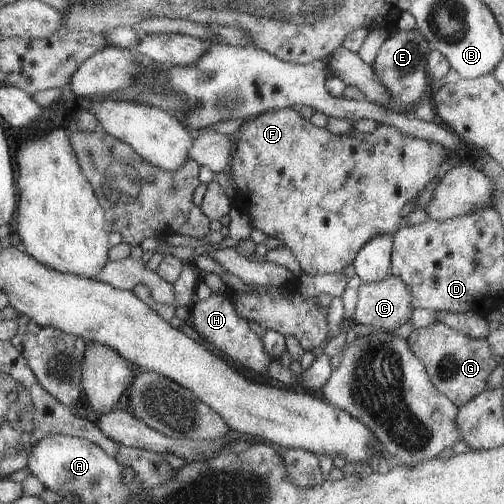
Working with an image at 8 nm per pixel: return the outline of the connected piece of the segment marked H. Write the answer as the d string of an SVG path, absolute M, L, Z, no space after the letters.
M212 294L206 300L194 300L192 303L192 326L198 334L214 347L224 352L242 366L249 368L256 374L264 374L268 370L268 364L272 362L270 354L264 350L263 338L248 325L248 320L236 309L236 306L228 299L226 294Z

